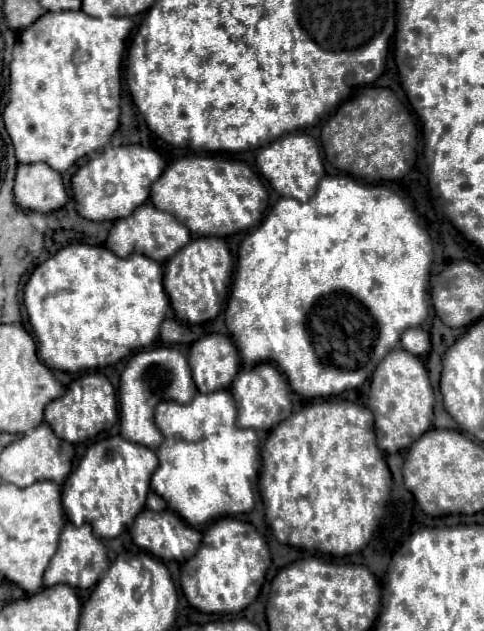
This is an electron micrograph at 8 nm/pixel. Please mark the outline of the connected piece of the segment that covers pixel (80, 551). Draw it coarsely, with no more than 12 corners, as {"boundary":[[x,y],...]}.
{"boundary":[[67,523],[43,585],[89,589],[109,567],[91,527]]}

